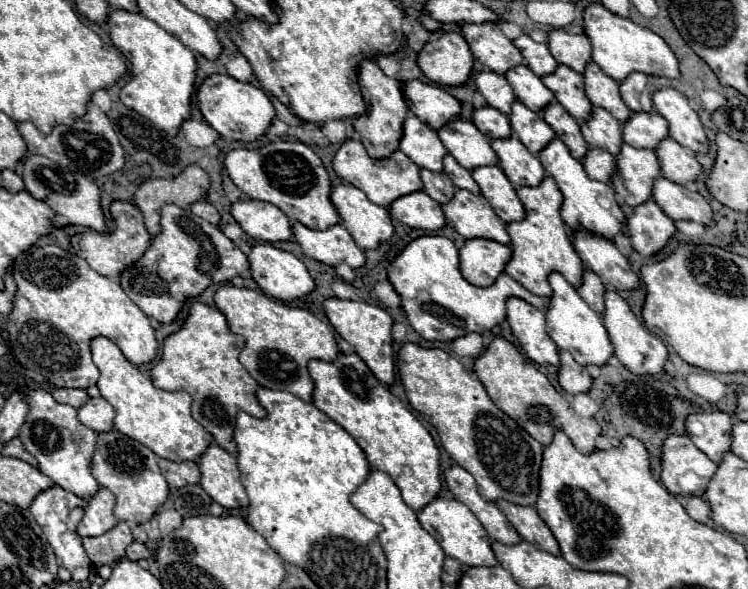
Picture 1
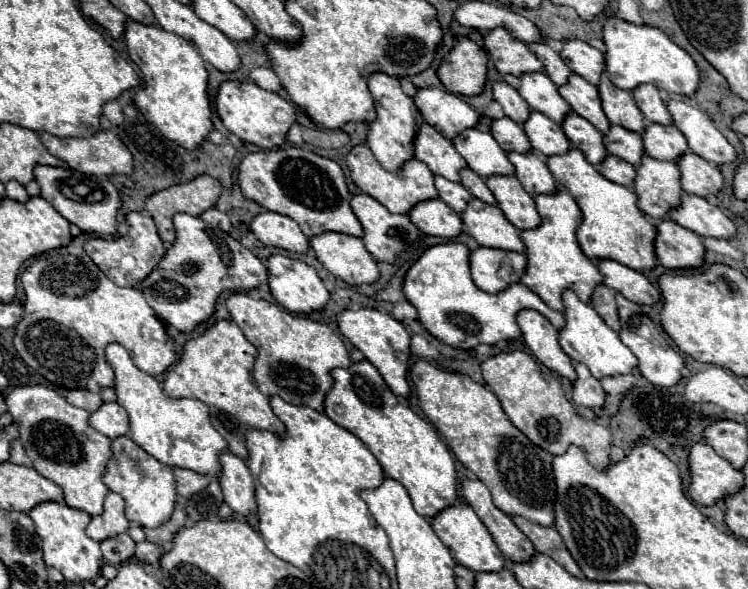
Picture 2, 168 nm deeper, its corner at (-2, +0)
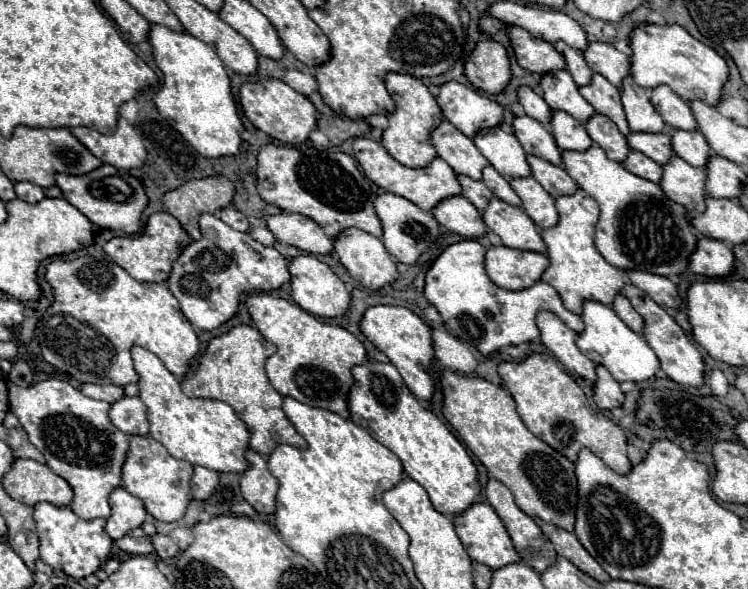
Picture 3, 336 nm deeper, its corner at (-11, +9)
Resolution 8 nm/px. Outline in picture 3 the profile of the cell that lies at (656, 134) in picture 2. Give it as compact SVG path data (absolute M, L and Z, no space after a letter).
M674 131L672 147L678 157L700 169L706 169L706 163L712 157L712 149L700 131Z

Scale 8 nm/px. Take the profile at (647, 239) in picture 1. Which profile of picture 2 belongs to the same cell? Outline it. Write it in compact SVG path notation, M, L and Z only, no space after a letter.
M661 220L655 228L655 256L665 268L697 268L703 264L705 246L695 232L673 220Z

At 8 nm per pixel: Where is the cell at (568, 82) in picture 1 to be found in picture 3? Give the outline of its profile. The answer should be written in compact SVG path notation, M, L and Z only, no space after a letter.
M594 73L592 83L586 87L580 87L580 95L602 115L610 117L622 135L630 135L630 127L626 123L626 115L620 101L620 91L602 75Z

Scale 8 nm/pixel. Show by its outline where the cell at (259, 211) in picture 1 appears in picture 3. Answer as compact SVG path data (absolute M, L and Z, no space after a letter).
M280 213L268 219L268 229L280 243L294 245L310 255L330 255L334 241L312 219L298 213Z

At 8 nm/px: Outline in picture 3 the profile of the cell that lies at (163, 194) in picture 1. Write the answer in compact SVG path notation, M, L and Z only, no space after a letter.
M206 177L180 185L164 195L164 209L174 215L192 239L200 239L198 219L202 213L216 213L232 203L234 185L226 177Z

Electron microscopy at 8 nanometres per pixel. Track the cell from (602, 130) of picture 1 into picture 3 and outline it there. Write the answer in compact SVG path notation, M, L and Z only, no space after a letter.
M630 133L628 145L636 151L642 151L650 159L654 159L660 165L666 165L670 157L674 157L672 151L672 133Z

